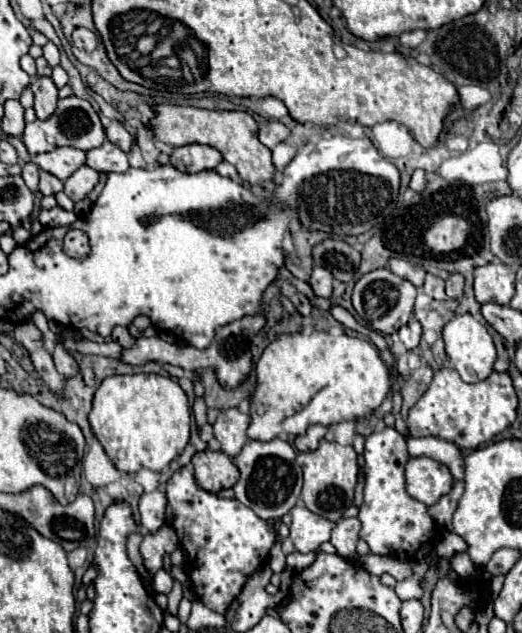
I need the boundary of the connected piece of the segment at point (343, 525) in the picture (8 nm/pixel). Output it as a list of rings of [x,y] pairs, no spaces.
[[[358,517],[340,519],[332,531],[330,543],[336,547],[336,553],[344,559],[350,559],[356,553],[356,543],[360,537],[360,521]]]

